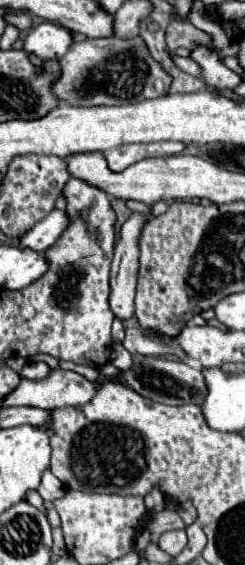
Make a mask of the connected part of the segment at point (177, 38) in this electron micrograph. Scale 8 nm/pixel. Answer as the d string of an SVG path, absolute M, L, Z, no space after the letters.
M175 16L169 22L165 40L167 40L167 48L171 52L175 52L177 48L195 50L195 46L211 46L213 44L213 38L207 32L195 28L189 20L183 20L179 16Z

